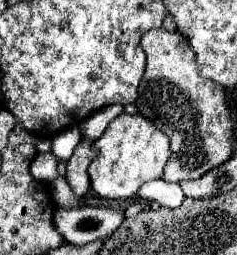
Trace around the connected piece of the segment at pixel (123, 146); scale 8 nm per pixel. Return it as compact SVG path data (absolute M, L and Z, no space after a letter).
M123 112L111 120L103 136L93 142L93 150L97 152L89 166L93 192L107 200L129 200L137 196L141 184L163 176L163 166L169 158L169 138L147 118L141 118L141 114L131 116Z

